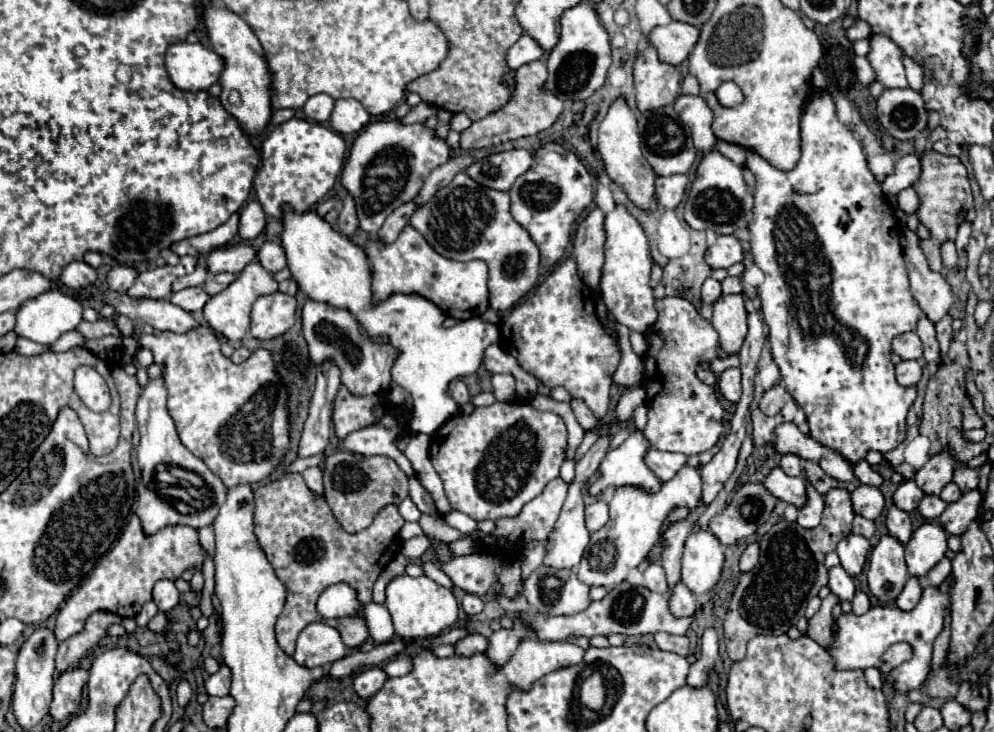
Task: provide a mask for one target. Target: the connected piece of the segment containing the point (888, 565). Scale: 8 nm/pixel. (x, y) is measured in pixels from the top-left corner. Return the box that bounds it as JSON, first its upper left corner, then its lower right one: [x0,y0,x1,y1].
[867,535,909,605]

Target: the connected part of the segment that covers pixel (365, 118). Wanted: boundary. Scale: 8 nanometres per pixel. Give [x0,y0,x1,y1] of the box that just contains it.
[331,99,371,133]

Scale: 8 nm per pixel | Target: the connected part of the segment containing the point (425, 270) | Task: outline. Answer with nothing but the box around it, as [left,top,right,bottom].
[365,225,489,319]

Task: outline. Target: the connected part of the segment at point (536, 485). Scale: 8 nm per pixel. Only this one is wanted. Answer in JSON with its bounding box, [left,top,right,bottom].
[431,399,567,521]

